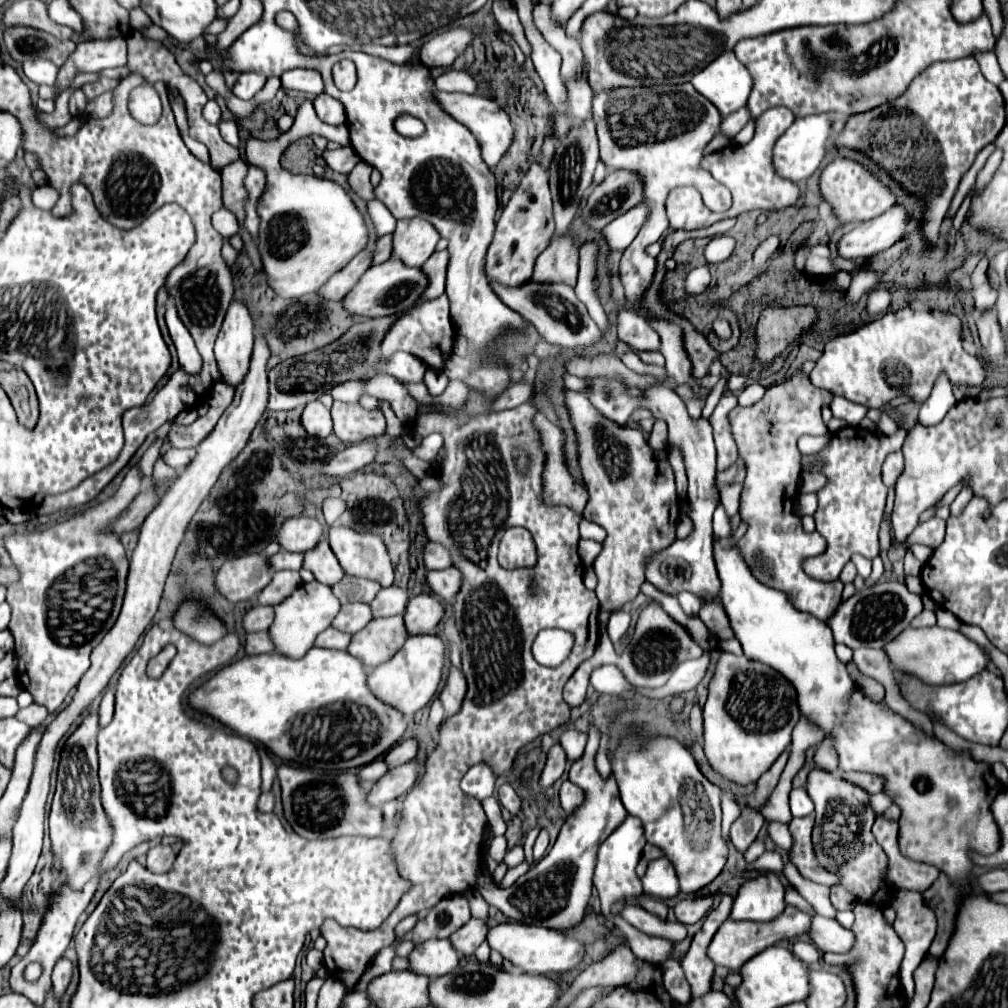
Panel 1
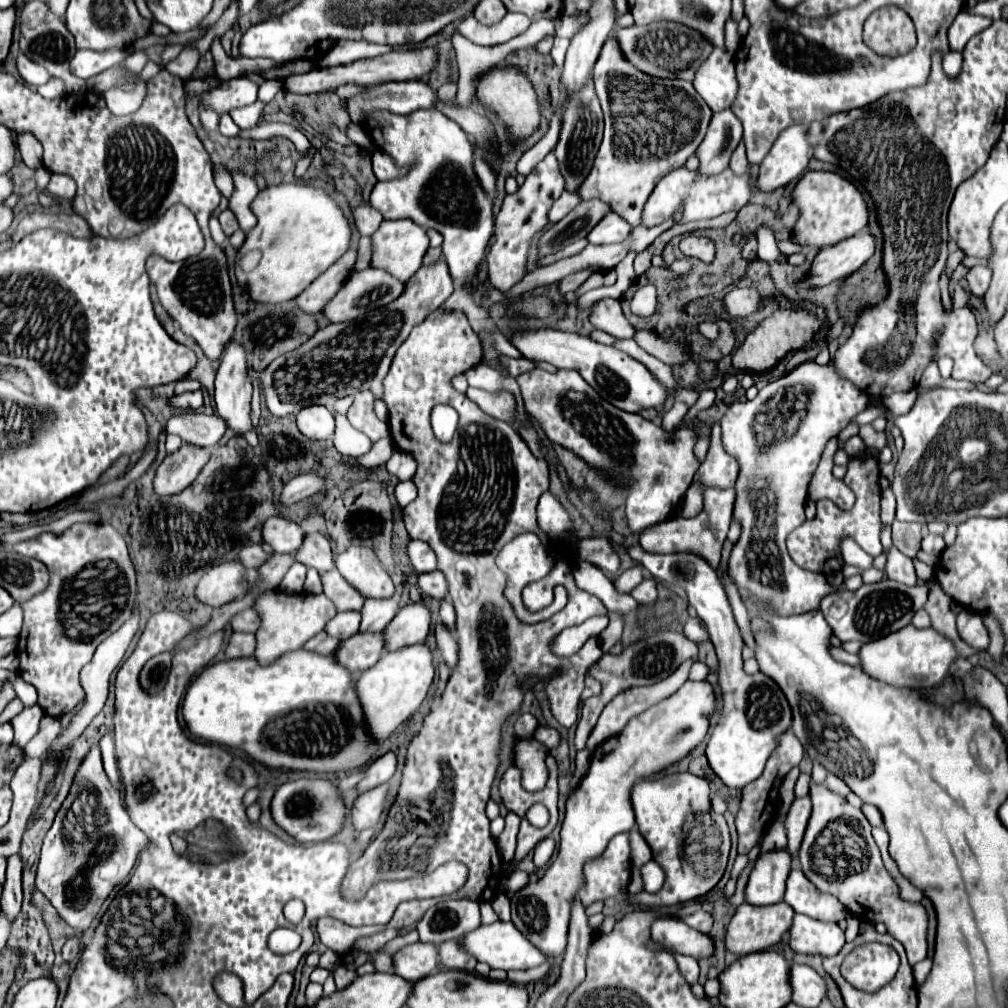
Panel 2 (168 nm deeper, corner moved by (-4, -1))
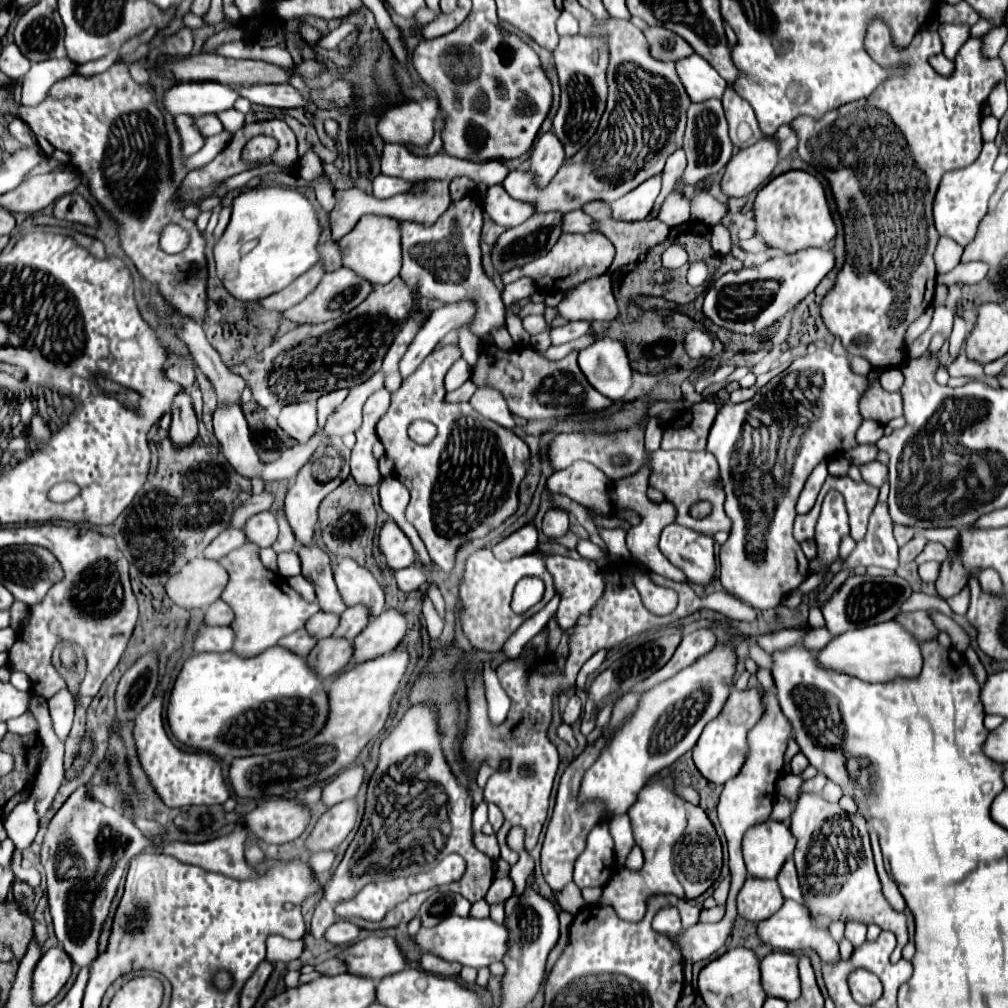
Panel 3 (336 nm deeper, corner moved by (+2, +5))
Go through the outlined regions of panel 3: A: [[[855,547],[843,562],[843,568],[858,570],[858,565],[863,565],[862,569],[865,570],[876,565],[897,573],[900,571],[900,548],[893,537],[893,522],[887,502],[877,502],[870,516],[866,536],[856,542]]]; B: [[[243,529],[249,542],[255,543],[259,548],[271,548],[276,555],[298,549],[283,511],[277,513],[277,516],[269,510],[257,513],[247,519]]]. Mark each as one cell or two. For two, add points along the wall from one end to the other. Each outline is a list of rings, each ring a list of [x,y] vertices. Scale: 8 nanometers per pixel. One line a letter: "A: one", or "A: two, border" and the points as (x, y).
A: one
B: two, border (277, 516), (278, 534), (271, 544), (271, 548)

